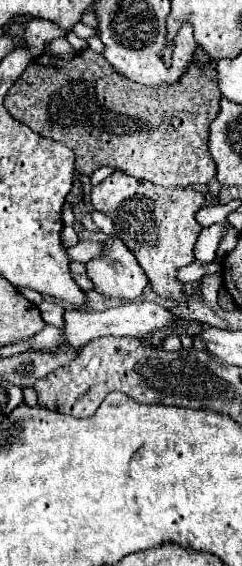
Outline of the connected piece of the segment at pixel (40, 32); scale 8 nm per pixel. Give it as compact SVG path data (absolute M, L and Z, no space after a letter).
M35 19L28 24L28 28L24 30L24 40L32 42L32 54L38 56L43 54L46 45L50 40L58 37L64 37L66 33L53 22Z

